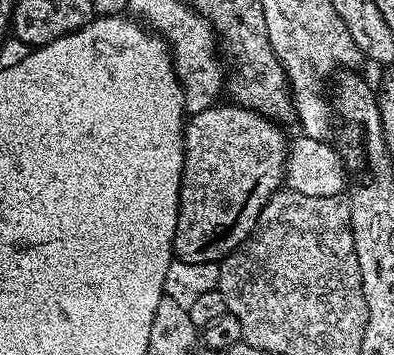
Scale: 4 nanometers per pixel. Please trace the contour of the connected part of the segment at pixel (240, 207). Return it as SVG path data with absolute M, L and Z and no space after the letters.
M236 104L221 105L208 106L185 123L185 159L173 256L176 261L187 264L220 263L232 250L244 244L257 226L259 212L269 197L282 189L285 177L287 137L281 131L284 129L253 110Z

